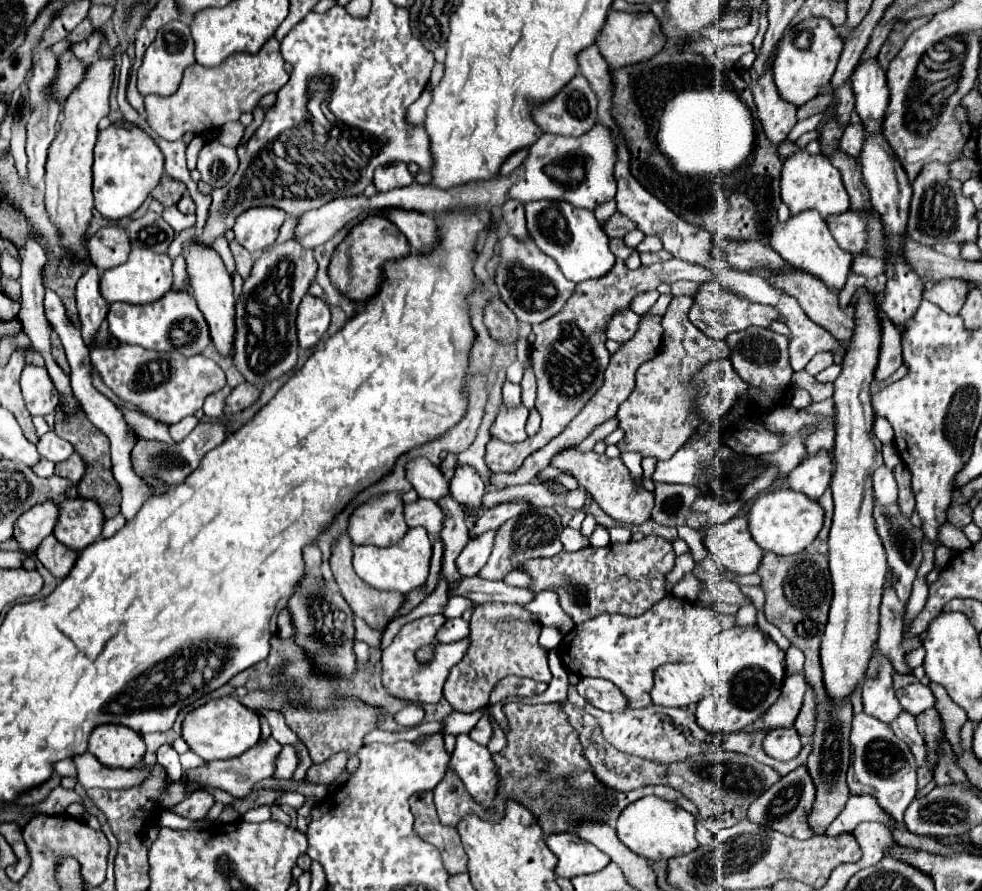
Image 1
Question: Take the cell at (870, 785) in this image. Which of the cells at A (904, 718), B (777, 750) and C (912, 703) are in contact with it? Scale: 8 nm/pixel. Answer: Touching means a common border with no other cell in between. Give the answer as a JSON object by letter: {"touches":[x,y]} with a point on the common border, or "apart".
{"A":{"touches":[905,743]},"B":"apart","C":"apart"}

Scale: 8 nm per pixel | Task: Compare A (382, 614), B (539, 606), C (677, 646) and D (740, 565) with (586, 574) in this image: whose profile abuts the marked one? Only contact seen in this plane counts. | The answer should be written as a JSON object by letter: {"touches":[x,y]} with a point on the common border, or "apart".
{"A":"apart","B":{"touches":[559,603]},"C":{"touches":[623,614]},"D":"apart"}

